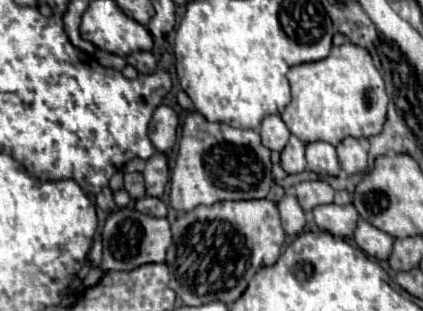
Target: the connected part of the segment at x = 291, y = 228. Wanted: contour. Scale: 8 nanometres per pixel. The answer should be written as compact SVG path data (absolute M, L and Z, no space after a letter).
M284 195L278 201L278 209L280 209L284 231L288 235L300 235L304 225L306 225L306 215L304 215L304 209L300 207L300 203L296 201L296 197L294 195Z

